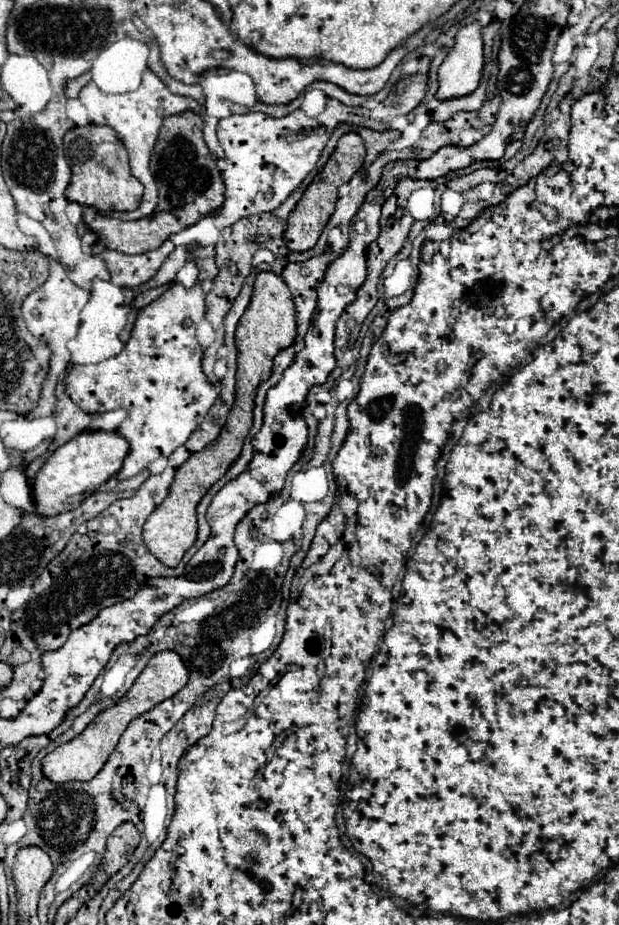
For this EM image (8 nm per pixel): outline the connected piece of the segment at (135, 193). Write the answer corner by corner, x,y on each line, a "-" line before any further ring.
101,125
73,127
71,131
65,133
63,143
73,173
71,185
65,191
69,201
95,207
101,213
133,211
139,207
143,197
143,185
137,177
131,175
125,145
117,139
117,133
111,127

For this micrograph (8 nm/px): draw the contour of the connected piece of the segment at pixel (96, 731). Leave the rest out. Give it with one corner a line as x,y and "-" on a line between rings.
161,651
155,657
151,657
151,661
147,663
145,671
137,677
137,681
133,683
133,687
127,691
127,695
111,709
105,709
79,737
75,737
73,741
57,747
53,753
49,753
43,759
43,773
47,779
51,779
53,783
65,783
65,781
91,781
107,763
107,759
111,757
111,753
115,751
123,731
127,729
127,725
151,711
155,705
159,705
165,699
171,699
173,695
179,693
179,689
183,689
183,685
187,685
189,681
189,673
187,667
183,665
181,657
175,651

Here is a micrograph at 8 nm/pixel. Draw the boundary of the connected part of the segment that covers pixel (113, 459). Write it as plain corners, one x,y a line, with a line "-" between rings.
83,431
65,445
61,445
39,469
33,485
35,493
35,507
39,515
57,515
71,511
81,505
81,501
97,491
107,479
115,477
123,467
123,461
129,453
129,441
121,437
117,431
103,433
103,431

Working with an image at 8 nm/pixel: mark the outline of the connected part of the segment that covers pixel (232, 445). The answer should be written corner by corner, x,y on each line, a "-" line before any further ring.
259,273
253,299
243,313
235,343
237,343
237,395
227,417
227,423
213,445
195,453
187,459
175,473
175,481
169,489
167,499
149,515
143,527
143,541
149,551
167,567
177,567
185,555
185,551
197,539
197,505
201,497
227,473
227,469
239,459
243,449
243,441
253,425
253,407
255,407
255,391
259,383
267,381
273,371
273,359
279,351
291,347
297,337
297,323
295,323
295,303
287,283
277,273

